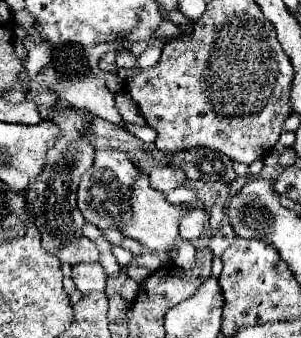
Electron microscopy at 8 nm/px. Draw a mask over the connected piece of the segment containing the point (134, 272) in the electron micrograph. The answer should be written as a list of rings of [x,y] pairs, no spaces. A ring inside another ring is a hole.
[[[129,267],[129,269],[125,269],[125,273],[127,273],[133,281],[137,281],[137,283],[143,283],[145,279],[149,279],[149,277],[153,275],[153,271],[149,271],[149,269],[145,269],[145,267]]]

